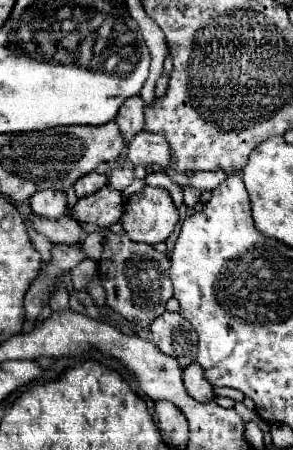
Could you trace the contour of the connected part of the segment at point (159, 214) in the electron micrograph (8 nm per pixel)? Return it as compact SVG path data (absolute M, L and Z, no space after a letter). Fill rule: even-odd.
M146 186L140 194L130 196L126 204L126 212L122 216L122 228L124 232L134 240L134 242L146 242L146 244L156 244L164 242L172 232L178 222L178 210L168 194L166 188L150 188Z

